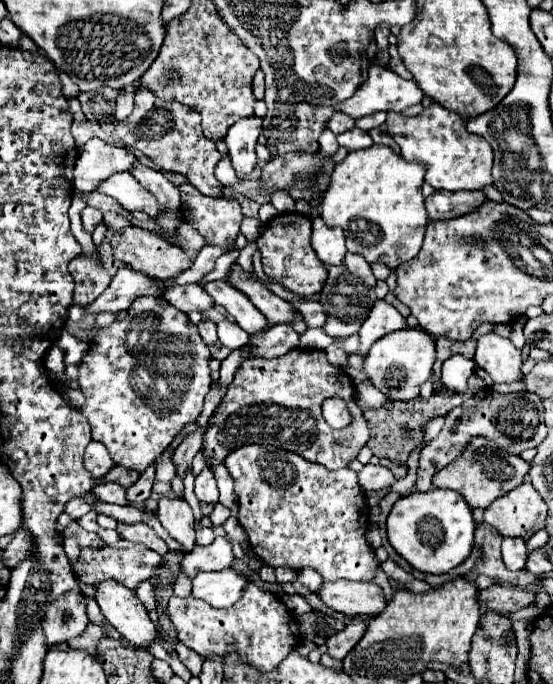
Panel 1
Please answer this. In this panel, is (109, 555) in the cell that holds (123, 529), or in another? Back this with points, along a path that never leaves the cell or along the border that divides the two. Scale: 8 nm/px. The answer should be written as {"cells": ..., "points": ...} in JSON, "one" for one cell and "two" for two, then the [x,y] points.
{"cells":"two","points":[[121,539],[134,544],[143,544],[146,548],[154,550],[154,552],[163,557]]}

